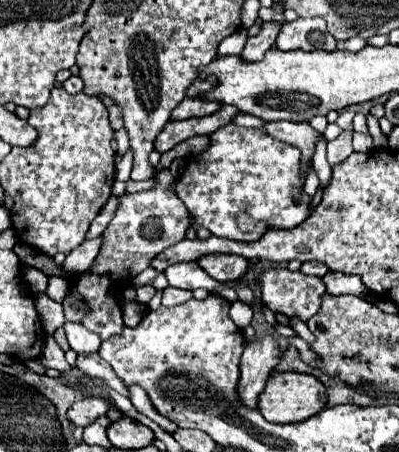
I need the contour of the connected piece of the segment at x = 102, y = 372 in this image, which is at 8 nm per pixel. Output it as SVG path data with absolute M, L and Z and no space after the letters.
M94 352L94 354L78 354L76 366L78 366L84 374L88 374L88 376L92 376L92 378L100 378L106 386L110 386L110 388L116 390L118 394L122 394L122 396L126 396L126 398L132 396L130 390L128 390L128 386L114 374L114 370L110 368L110 364L106 364L106 362L100 358L98 352Z

